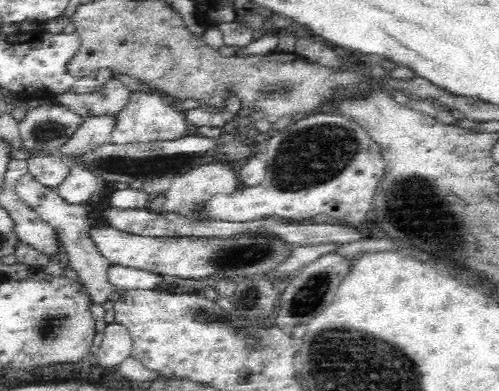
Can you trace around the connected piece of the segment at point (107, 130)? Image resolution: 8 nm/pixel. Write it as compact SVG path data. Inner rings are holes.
M94 115L83 118L78 129L68 138L68 141L60 148L61 153L86 153L96 149L98 145L111 139L114 131L117 115Z

